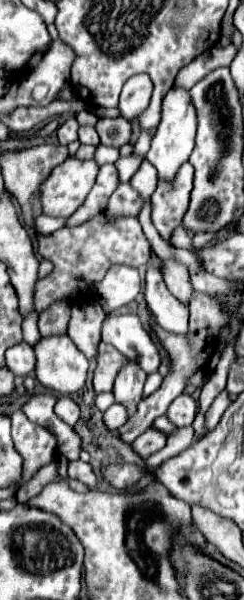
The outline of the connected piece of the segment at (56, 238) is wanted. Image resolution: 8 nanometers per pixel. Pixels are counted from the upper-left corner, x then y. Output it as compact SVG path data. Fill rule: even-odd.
M103 215L95 219L71 227L57 229L51 235L39 235L39 255L53 263L51 275L41 279L33 291L33 303L37 311L47 309L53 301L69 299L81 301L93 293L93 283L101 281L107 269L113 263L131 263L131 267L139 267L151 259L151 245L141 231L141 223L137 217L121 217L115 221L105 221ZM139 263L139 265L137 265Z

